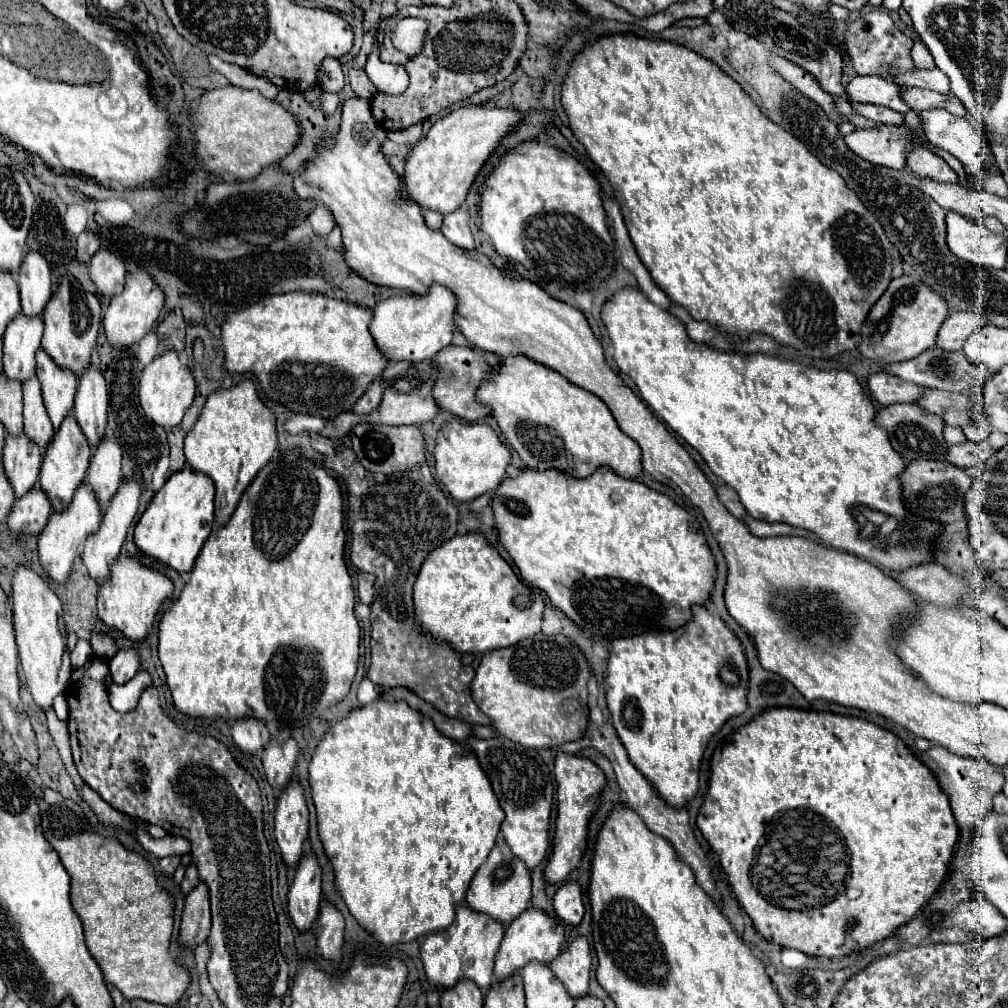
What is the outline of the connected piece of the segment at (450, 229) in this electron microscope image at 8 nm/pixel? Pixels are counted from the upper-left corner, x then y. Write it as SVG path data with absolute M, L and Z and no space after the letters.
M457 208L455 212L443 216L443 236L463 250L475 250L473 246L473 234L469 230L469 214L463 208Z

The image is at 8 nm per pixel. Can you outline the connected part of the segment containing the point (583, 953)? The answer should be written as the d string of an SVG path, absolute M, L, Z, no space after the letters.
M577 936L573 944L559 954L559 960L549 966L561 984L567 988L571 998L587 996L589 990L589 968L591 968L591 952L589 944L583 936Z

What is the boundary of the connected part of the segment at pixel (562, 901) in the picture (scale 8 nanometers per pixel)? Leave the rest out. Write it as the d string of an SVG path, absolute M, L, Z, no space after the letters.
M563 884L553 896L553 910L559 922L569 926L579 926L585 914L579 884Z

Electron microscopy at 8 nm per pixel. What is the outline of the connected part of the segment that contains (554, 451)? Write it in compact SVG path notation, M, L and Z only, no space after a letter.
M507 356L497 366L497 372L491 372L491 378L481 382L475 398L491 408L491 416L505 440L527 468L559 468L577 478L589 476L599 466L609 466L623 478L635 478L641 472L637 442L619 430L603 400L527 356Z

